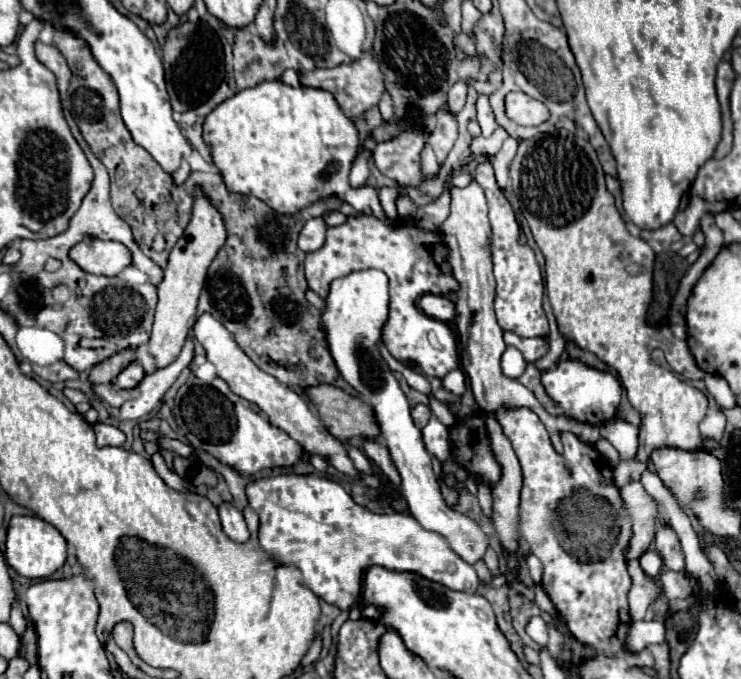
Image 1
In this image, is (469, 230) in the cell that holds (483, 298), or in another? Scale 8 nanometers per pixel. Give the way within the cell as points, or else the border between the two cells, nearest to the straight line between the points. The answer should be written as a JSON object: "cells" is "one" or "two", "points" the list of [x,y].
{"cells":"one","points":[[483,276]]}

